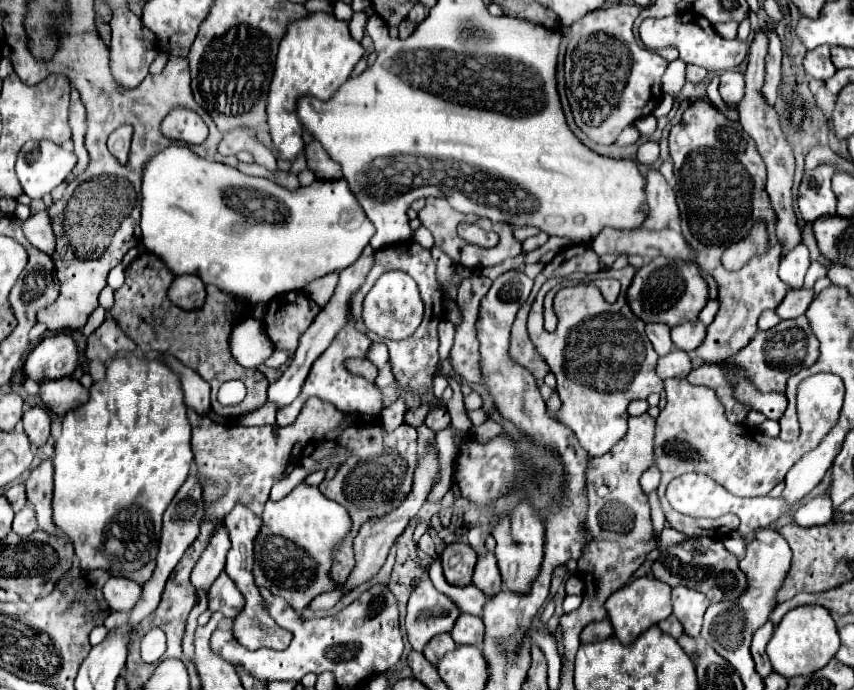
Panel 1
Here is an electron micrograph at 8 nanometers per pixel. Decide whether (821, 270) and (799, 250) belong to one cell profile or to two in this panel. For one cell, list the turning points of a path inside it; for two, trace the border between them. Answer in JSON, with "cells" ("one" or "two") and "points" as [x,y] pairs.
{"cells":"two","points":[[804,286],[806,274],[808,273],[809,267],[812,263]]}

